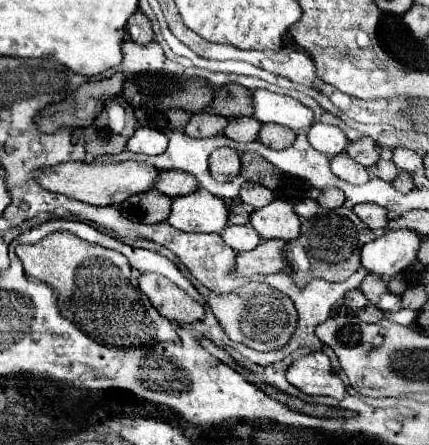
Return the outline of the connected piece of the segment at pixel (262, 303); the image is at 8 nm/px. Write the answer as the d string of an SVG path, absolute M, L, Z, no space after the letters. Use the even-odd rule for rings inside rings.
M183 264L179 266L179 270L195 284L195 288L201 294L205 294L205 300L211 306L215 318L219 320L225 334L233 342L241 342L253 350L273 352L273 350L283 348L289 342L289 338L293 336L295 326L297 326L297 310L295 310L291 298L283 296L283 292L279 292L263 282L247 282L247 284L243 284L243 288L237 288L235 292L231 292L227 296L219 296L219 294L211 292L209 288L203 288L203 284L197 284L197 280L191 276L191 272L187 268L183 268Z

